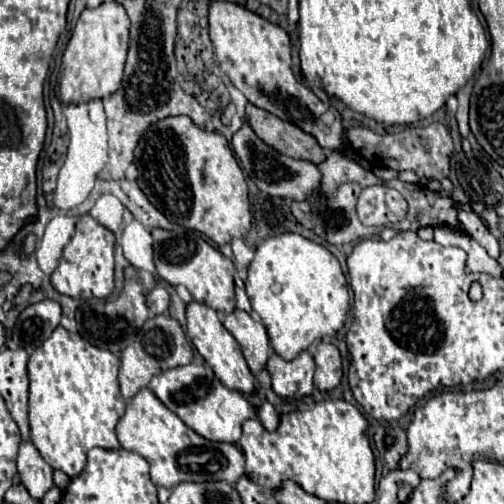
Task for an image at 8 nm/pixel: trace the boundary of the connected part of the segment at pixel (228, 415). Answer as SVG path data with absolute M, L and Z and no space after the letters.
M189 363L183 367L163 371L151 379L149 389L167 409L177 413L189 429L193 429L209 441L237 443L241 437L241 425L247 419L257 417L257 409L241 393L225 389L209 365Z

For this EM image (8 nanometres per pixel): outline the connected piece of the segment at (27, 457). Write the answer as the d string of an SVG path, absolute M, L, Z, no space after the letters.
M23 441L17 455L17 469L21 483L33 499L41 499L53 487L53 469L43 461L33 443Z

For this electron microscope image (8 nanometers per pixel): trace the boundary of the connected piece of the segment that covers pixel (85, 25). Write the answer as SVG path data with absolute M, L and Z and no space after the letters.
M117 1L101 3L95 9L83 9L71 41L63 53L63 69L59 71L59 99L61 103L81 103L93 97L107 97L117 91L123 77L127 43L129 43L129 17Z

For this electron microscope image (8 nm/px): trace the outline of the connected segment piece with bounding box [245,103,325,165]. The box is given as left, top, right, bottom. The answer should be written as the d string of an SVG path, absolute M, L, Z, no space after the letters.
M247 105L247 121L253 131L273 149L293 159L305 159L315 165L325 161L325 153L321 145L309 133L303 133L297 125L275 117L273 113L259 109L255 105Z

